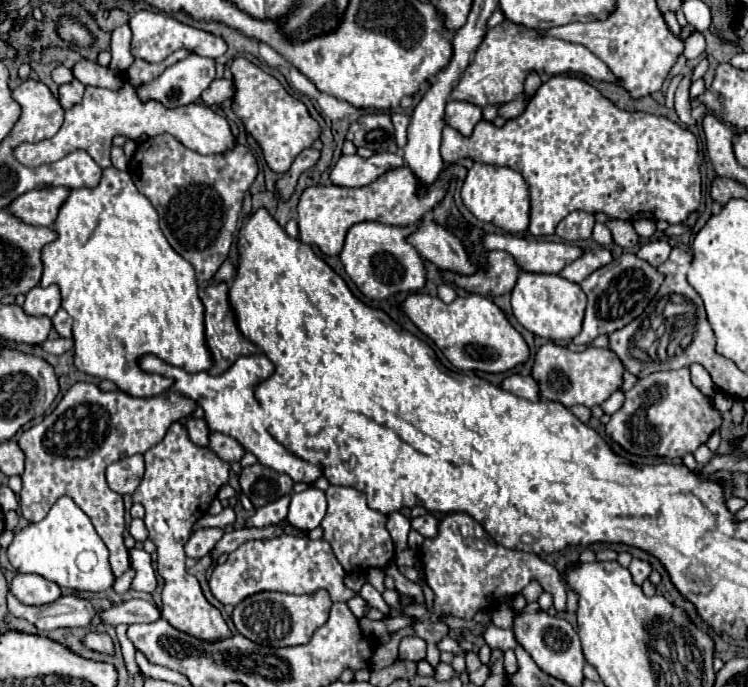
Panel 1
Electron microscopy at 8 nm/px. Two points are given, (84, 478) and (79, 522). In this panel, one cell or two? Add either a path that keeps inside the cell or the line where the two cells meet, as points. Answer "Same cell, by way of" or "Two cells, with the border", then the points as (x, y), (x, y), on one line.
Two cells, with the border (30, 523), (42, 521), (58, 498), (62, 496), (71, 497), (91, 518), (95, 531), (97, 531), (103, 543), (109, 549), (109, 563), (117, 579)

